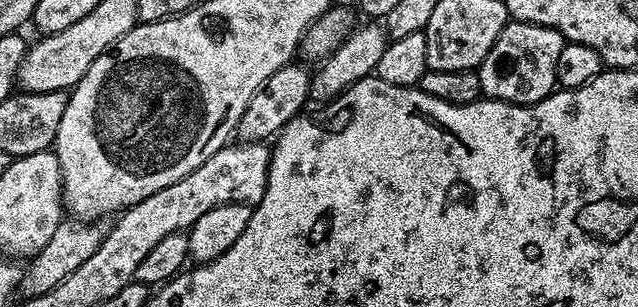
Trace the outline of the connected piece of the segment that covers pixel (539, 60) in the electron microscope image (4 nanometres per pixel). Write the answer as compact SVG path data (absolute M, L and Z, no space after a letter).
M511 19L496 38L492 50L488 50L484 62L476 69L483 97L509 104L540 102L555 91L558 82L556 62L560 59L560 50L564 50L567 43L566 37L555 28Z

